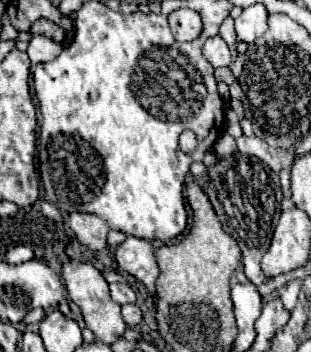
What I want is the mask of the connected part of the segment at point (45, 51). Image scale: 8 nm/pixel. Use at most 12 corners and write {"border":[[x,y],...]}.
{"border":[[33,34],[29,40],[29,60],[49,62],[61,54],[63,46]]}

